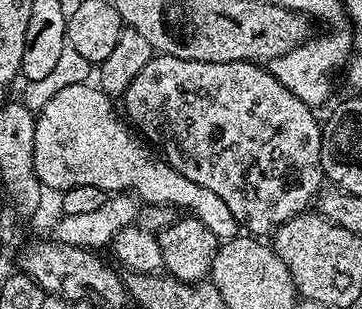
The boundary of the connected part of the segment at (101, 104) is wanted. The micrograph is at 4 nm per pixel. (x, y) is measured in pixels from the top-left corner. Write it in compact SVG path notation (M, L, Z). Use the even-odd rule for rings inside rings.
M84 84L61 89L38 111L35 119L36 136L33 138L33 164L42 185L48 191L51 189L56 192L74 186L96 186L108 192L130 192L143 204L176 206L183 210L179 212L186 212L205 224L209 232L221 240L236 237L241 227L226 207L225 200L221 200L217 192L209 192L209 188L201 188L201 184L193 184L193 180L178 174L150 149L142 150L131 139L132 131L128 123L115 115L111 102L112 99L102 89Z

